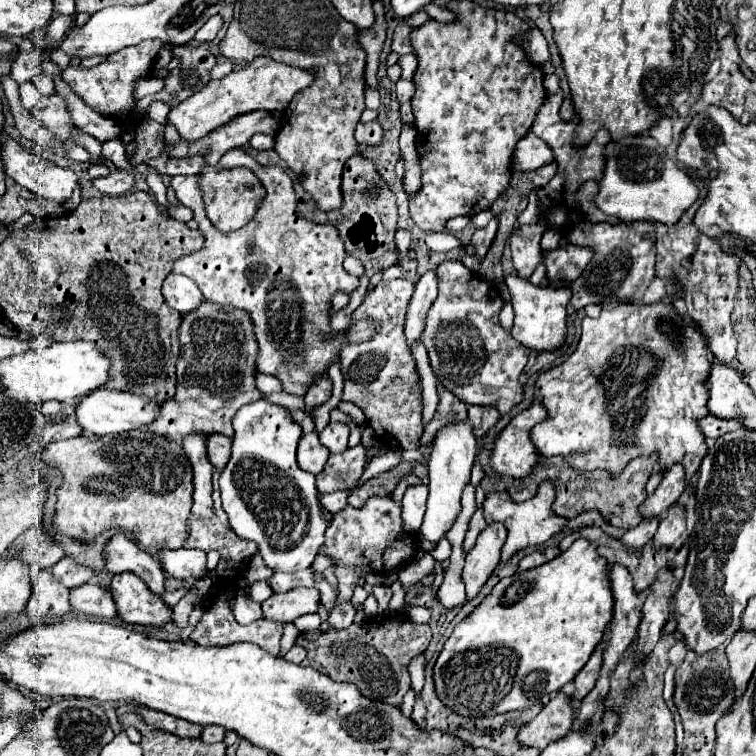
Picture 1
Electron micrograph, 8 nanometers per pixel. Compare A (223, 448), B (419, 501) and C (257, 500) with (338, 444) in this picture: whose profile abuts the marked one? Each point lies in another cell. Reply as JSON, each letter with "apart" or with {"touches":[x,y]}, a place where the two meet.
{"A":"apart","B":"apart","C":"apart"}

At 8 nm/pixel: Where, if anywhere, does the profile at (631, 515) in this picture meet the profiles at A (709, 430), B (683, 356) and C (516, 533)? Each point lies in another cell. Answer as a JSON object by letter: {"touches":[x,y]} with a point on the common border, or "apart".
{"A":"apart","B":{"touches":[600,469]},"C":{"touches":[535,494]}}

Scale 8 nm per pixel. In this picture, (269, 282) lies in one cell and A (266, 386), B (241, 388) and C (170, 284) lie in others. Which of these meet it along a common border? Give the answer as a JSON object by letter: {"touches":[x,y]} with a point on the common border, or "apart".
{"A":{"touches":[276,376]},"B":{"touches":[251,321]},"C":{"touches":[190,279]}}

